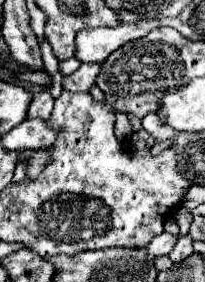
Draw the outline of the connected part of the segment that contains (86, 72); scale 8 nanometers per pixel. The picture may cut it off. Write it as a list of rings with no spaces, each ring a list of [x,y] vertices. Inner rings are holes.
[[[82,64],[74,74],[62,80],[62,88],[68,92],[88,92],[96,84],[100,64]]]

